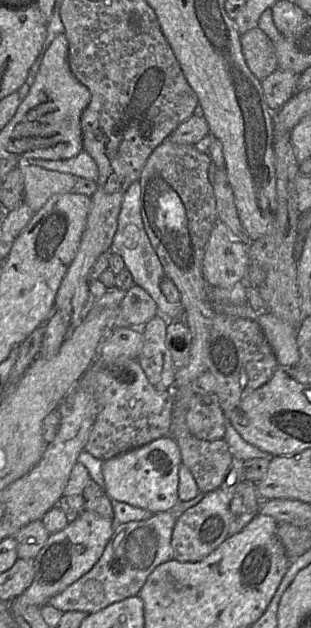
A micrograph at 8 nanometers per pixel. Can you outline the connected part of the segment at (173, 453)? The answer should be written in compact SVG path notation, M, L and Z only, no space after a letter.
M163 436L142 447L102 463L104 490L111 500L159 513L171 511L178 501L180 449L171 436Z

